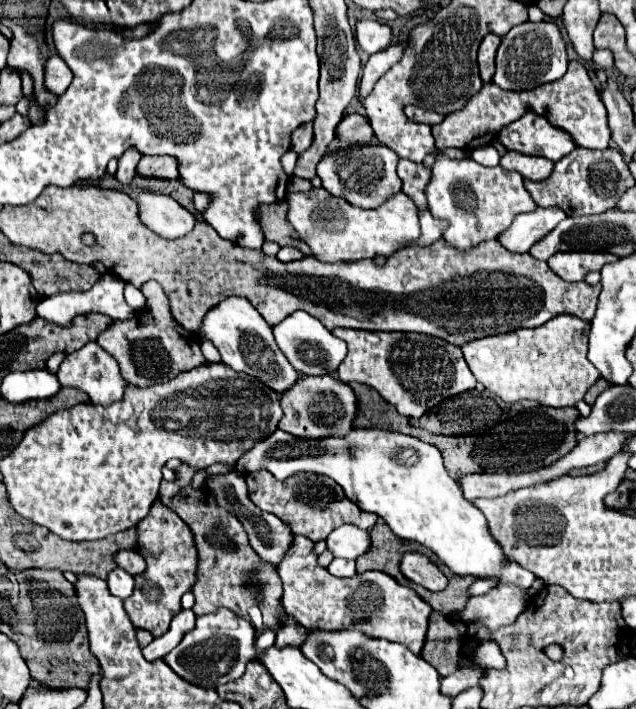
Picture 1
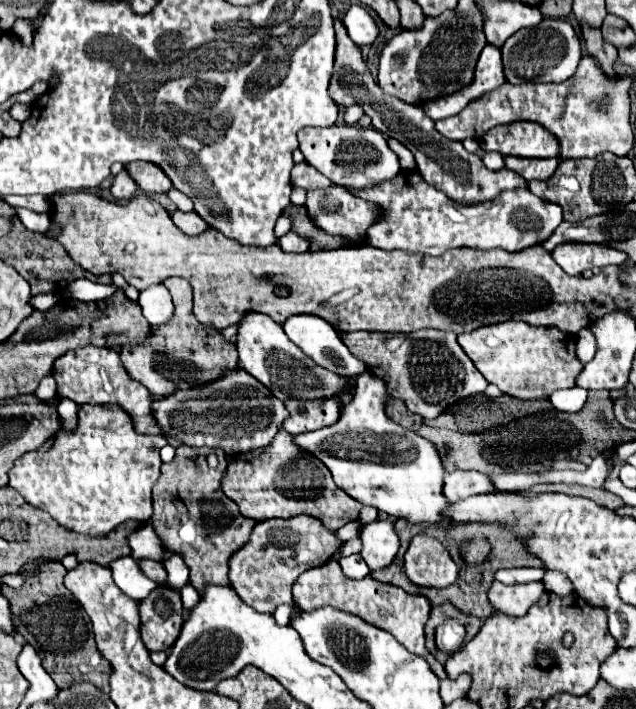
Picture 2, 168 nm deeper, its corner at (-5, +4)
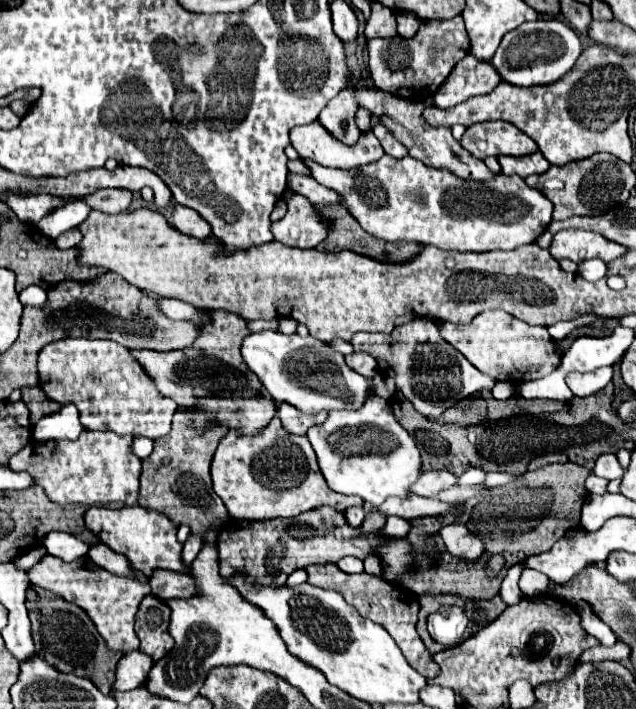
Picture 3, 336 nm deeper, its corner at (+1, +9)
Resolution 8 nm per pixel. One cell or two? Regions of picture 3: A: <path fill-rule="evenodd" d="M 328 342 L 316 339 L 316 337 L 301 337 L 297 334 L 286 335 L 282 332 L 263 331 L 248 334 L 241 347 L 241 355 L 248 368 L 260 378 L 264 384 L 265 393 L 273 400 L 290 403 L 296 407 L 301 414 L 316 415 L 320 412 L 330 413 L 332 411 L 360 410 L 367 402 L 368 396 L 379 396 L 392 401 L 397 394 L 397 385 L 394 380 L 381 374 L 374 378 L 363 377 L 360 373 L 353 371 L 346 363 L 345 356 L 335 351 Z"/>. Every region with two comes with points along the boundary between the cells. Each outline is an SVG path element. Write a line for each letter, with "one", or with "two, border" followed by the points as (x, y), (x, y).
A: one

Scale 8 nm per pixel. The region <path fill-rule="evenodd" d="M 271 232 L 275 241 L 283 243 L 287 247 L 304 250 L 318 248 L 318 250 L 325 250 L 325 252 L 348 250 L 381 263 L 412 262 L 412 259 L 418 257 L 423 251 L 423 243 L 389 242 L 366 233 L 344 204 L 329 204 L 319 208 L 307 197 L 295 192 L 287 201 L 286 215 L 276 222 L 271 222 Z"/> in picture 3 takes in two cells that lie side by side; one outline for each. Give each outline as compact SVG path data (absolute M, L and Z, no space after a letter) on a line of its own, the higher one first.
M293 192L287 201L286 215L271 222L271 232L275 241L287 247L315 249L330 234L330 226L331 221L320 214L317 204Z
M344 204L321 206L319 212L324 218L331 221L331 226L330 234L322 245L317 246L318 250L325 250L325 252L348 250L357 253L357 255L364 255L364 257L374 259L375 262L392 264L412 262L412 259L418 257L420 252L423 251L423 243L404 241L389 242L384 241L384 239L377 239L377 237L366 233L366 231L360 227L360 223L356 222L356 219L348 212Z

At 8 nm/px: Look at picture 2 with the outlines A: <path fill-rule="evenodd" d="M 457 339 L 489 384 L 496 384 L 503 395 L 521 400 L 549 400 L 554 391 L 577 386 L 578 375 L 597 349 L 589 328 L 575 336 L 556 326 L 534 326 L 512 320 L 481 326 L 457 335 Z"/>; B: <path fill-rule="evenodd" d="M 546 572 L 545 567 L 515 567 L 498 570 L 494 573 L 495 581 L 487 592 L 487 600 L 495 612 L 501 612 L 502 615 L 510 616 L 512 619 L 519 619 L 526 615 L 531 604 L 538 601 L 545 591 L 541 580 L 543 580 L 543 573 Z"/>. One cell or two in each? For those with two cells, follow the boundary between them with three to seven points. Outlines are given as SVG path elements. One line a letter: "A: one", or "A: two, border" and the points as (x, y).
A: two, border (576, 336), (576, 354), (585, 364)
B: two, border (495, 581), (501, 581), (505, 584), (533, 580), (540, 581)

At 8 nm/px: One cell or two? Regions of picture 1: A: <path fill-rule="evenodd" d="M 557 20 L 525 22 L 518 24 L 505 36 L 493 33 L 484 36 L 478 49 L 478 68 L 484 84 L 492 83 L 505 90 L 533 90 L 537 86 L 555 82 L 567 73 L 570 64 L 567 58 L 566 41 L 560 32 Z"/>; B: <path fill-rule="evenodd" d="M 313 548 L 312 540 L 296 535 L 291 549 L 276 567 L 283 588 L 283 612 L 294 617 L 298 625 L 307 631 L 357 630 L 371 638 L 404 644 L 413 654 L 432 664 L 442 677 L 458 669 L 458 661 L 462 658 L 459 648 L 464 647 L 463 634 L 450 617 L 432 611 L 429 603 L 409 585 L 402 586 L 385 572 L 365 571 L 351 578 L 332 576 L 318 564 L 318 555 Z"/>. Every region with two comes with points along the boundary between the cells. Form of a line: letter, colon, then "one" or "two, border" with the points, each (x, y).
A: two, border (502, 37), (495, 52), (495, 70), (491, 79), (492, 82)
B: two, border (432, 611), (428, 616), (427, 629), (420, 655)

